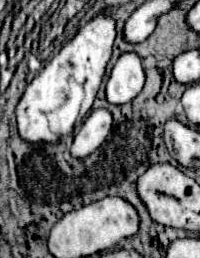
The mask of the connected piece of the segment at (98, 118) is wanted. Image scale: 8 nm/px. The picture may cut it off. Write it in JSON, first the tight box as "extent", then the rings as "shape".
{"extent":[71,108,113,158],"shape":[[[103,108],[93,110],[73,140],[71,156],[85,158],[91,152],[95,152],[105,142],[107,134],[111,132],[111,124],[113,124],[113,118],[109,110],[103,110]]]}

